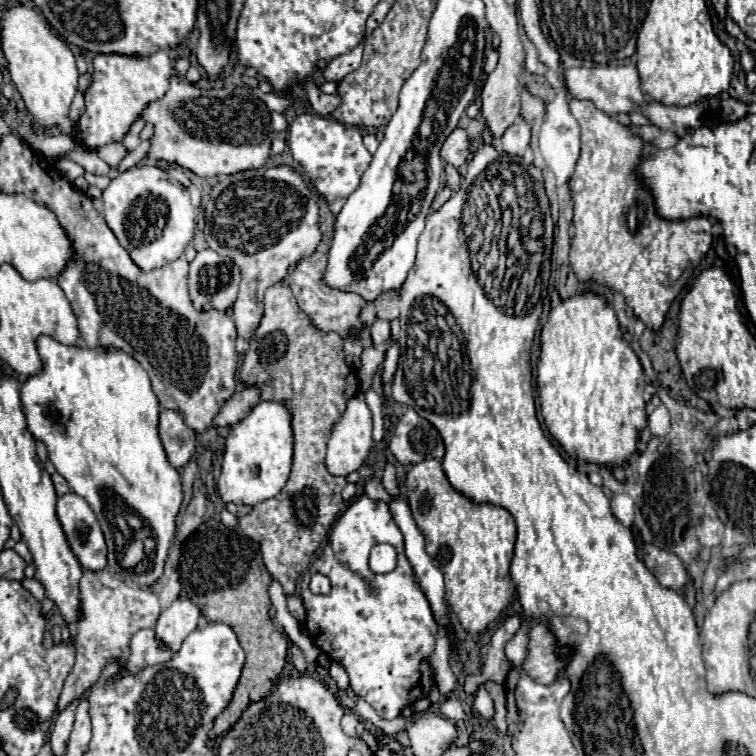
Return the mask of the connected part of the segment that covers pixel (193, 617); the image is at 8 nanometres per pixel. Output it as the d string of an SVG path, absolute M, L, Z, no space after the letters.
M176 597L170 607L166 607L156 623L156 635L166 647L178 651L182 641L196 629L200 621L200 607L184 597Z

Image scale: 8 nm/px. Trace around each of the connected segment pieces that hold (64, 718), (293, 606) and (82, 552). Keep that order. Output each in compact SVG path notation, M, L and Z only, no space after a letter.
M74 699L66 709L62 709L56 719L54 719L54 725L52 725L52 731L50 731L50 747L54 751L54 755L62 755L64 749L66 749L66 741L70 737L70 731L72 731L72 725L74 725L74 717L76 717L76 707L78 707L80 699Z
M294 594L288 595L286 597L287 600L287 607L290 613L296 617L299 621L304 621L306 618L306 610L303 606L303 602L301 598Z
M66 493L58 499L56 515L64 527L68 543L84 569L100 571L106 567L106 543L100 523L86 503L76 493Z

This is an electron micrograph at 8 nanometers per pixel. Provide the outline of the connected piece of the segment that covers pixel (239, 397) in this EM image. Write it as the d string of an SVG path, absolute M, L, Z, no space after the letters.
M260 387L242 389L242 391L234 393L234 395L226 401L226 405L222 407L222 411L216 415L214 423L220 425L220 427L234 425L234 423L238 423L240 419L244 419L258 401L260 401Z

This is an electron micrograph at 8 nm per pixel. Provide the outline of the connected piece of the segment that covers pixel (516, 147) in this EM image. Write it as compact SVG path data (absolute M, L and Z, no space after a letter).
M518 119L514 125L510 125L502 133L500 143L502 143L502 151L522 157L526 147L528 147L528 143L530 143L530 125L526 121Z

